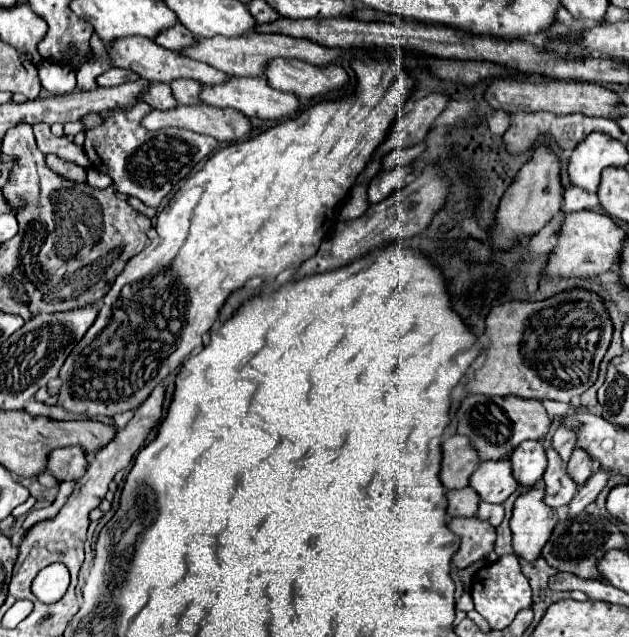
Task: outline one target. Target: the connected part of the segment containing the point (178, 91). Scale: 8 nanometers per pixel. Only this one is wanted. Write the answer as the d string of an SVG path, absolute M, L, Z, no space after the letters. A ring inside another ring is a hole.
M175 79L169 83L169 87L179 105L195 105L199 103L199 89L203 85L193 79Z

